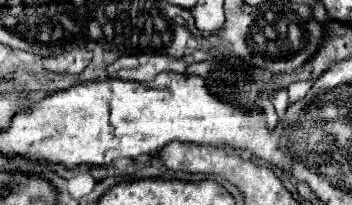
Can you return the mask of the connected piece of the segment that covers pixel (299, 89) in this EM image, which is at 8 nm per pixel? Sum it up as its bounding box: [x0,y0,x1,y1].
[288,81,312,101]

